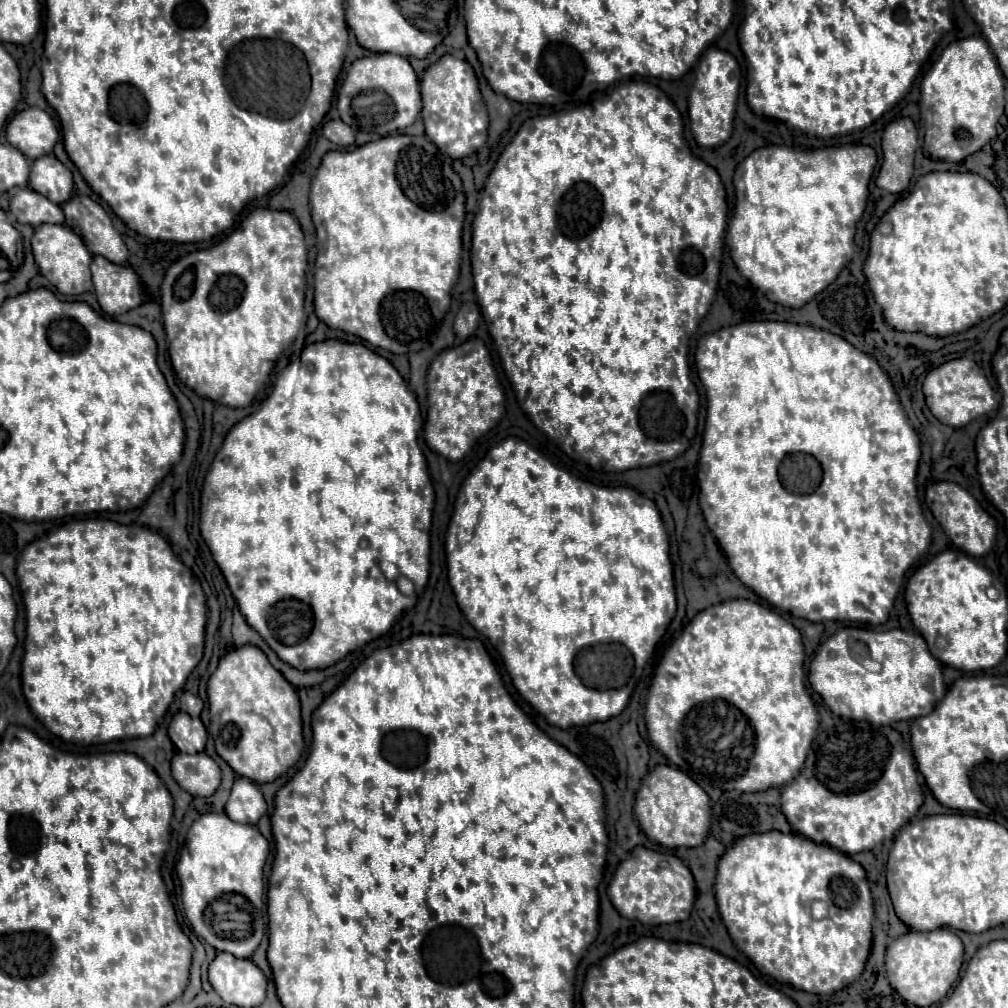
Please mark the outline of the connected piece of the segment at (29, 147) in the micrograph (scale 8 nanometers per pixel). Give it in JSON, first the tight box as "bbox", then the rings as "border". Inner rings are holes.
{"bbox":[5,107,59,161],"border":[[[37,107],[19,111],[9,121],[5,135],[9,145],[17,147],[17,151],[21,151],[29,161],[53,153],[53,147],[59,139],[59,131],[51,115]]]}

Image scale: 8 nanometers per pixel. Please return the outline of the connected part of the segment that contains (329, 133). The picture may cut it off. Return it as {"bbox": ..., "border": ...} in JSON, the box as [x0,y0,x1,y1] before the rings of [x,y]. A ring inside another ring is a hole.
{"bbox":[323,119,355,147],"border":[[[337,119],[337,121],[327,121],[325,127],[323,127],[323,135],[325,135],[329,141],[333,141],[333,143],[337,143],[337,145],[341,145],[341,147],[353,145],[353,141],[355,141],[353,129],[351,129],[349,125],[345,125],[341,119]]]}

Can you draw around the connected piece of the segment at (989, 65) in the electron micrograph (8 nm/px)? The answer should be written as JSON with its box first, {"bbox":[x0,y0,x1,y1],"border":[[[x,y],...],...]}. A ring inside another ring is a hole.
{"bbox":[921,37,1005,163],"border":[[[983,37],[951,43],[921,83],[921,115],[925,117],[925,151],[933,159],[959,163],[977,153],[993,135],[1005,105],[1003,73]]]}

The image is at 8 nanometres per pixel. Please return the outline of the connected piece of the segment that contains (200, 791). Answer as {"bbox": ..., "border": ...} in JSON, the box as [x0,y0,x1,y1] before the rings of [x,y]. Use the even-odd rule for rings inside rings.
{"bbox":[171,753,221,797],"border":[[[175,753],[171,759],[171,775],[193,797],[209,797],[215,793],[221,781],[217,763],[207,753]]]}

